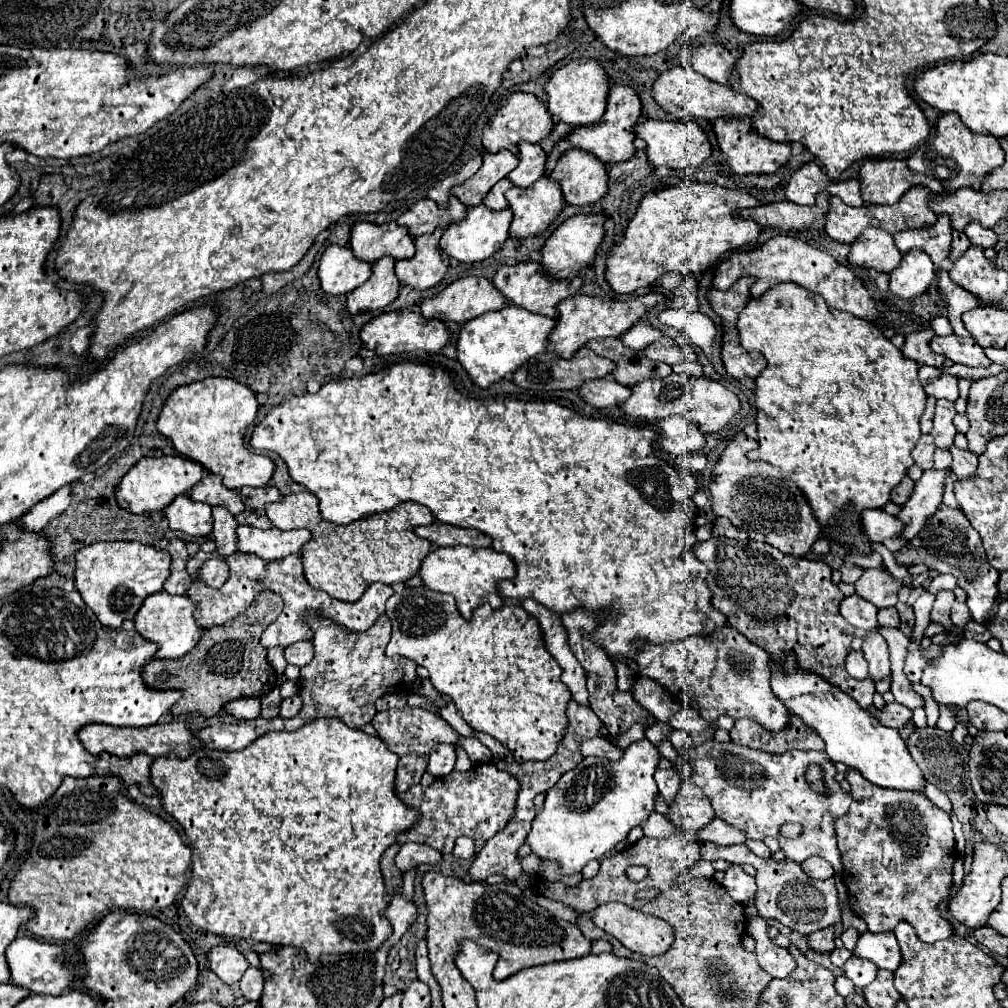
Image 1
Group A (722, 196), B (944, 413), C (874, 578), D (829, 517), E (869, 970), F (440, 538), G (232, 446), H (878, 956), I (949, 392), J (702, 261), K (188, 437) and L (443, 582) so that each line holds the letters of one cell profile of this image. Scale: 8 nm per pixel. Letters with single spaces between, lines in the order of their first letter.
A J
B
C
D
E
F
G K
H
I
L

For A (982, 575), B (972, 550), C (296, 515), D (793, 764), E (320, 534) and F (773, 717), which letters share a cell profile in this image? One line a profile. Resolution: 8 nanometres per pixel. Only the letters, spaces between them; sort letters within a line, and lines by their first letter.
A B
C E
D
F

